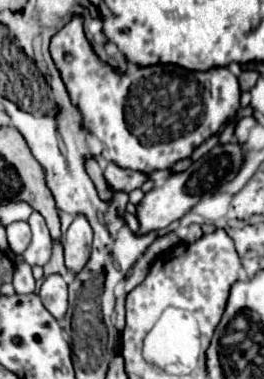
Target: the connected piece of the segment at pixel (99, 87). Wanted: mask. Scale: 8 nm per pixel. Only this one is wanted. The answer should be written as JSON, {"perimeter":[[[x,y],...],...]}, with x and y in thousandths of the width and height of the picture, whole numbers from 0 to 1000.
{"perimeter":[[[273,42],[258,63],[242,63],[189,100],[189,148],[205,158],[212,185],[265,248],[265,269],[295,285],[311,306],[311,332],[356,354],[386,380],[386,412],[455,443],[523,449],[523,454],[583,454],[629,449],[674,422],[720,417],[727,401],[795,359],[833,348],[841,327],[864,322],[902,280],[909,280],[909,227],[902,206],[864,179],[803,179],[780,190],[727,190],[659,169],[583,169],[583,174],[523,174],[523,190],[439,190],[417,169],[371,153],[348,116],[318,90],[318,47]]]}

